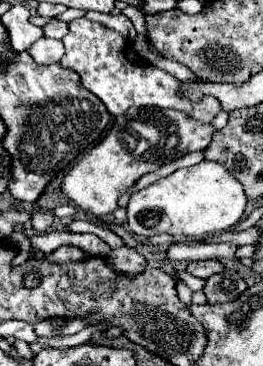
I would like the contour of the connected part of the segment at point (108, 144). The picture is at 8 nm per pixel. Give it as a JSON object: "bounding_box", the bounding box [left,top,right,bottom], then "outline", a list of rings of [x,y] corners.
{"bounding_box":[63,108,211,216],"outline":[[[129,108],[115,120],[107,136],[63,178],[63,192],[91,216],[111,214],[117,208],[119,196],[125,194],[141,176],[181,158],[185,152],[207,148],[211,136],[211,124],[195,122],[183,112],[163,108]]]}

